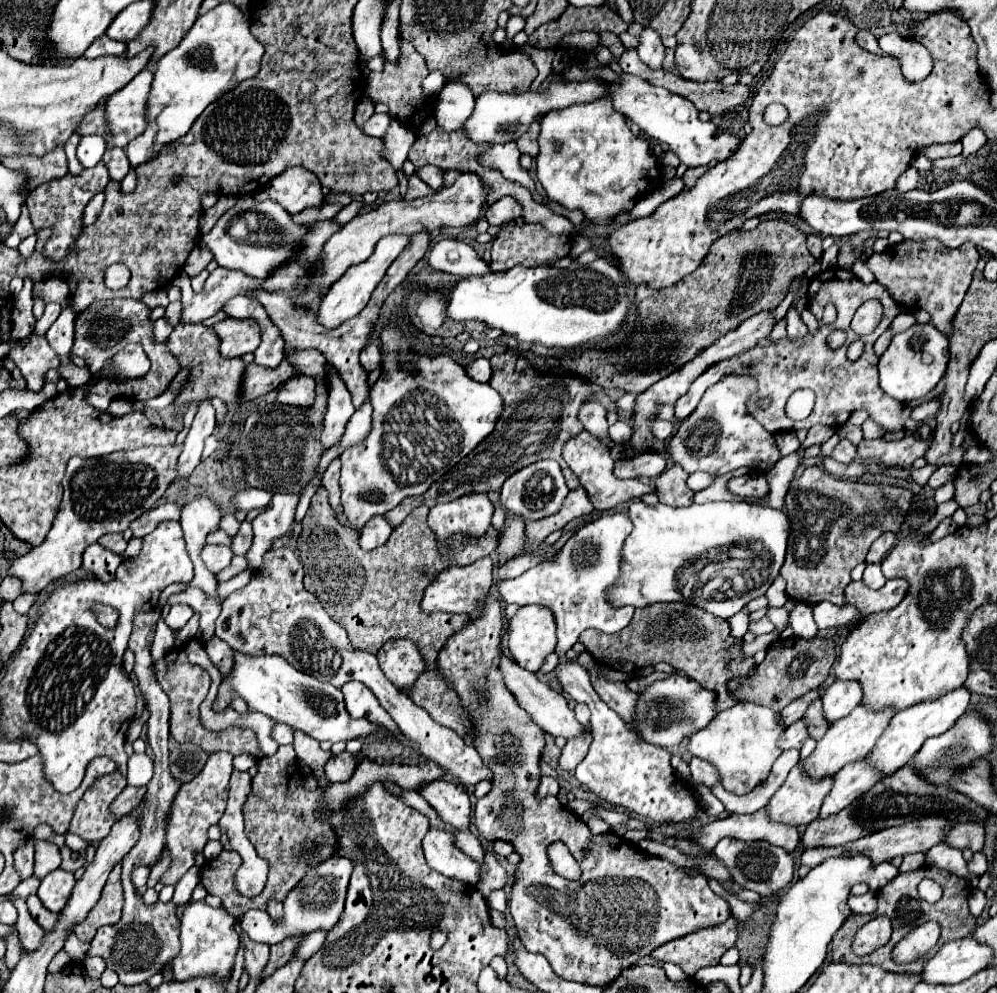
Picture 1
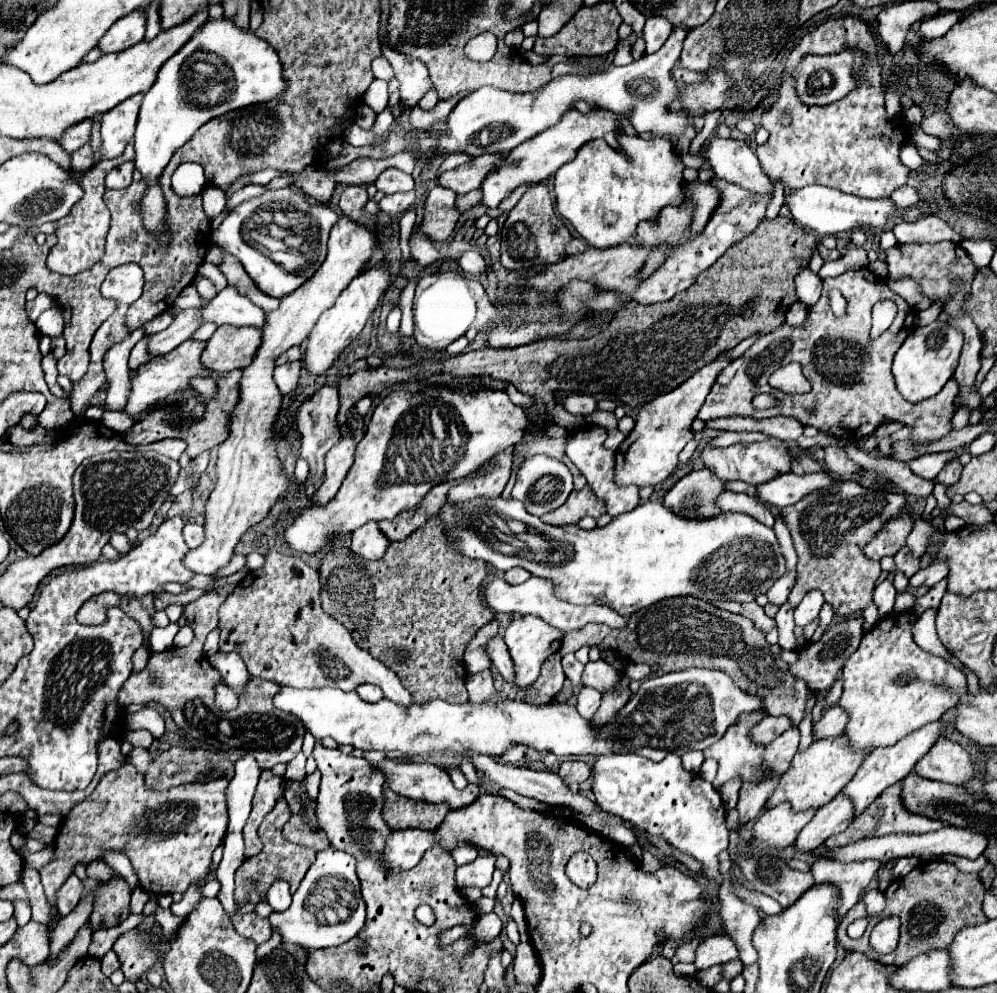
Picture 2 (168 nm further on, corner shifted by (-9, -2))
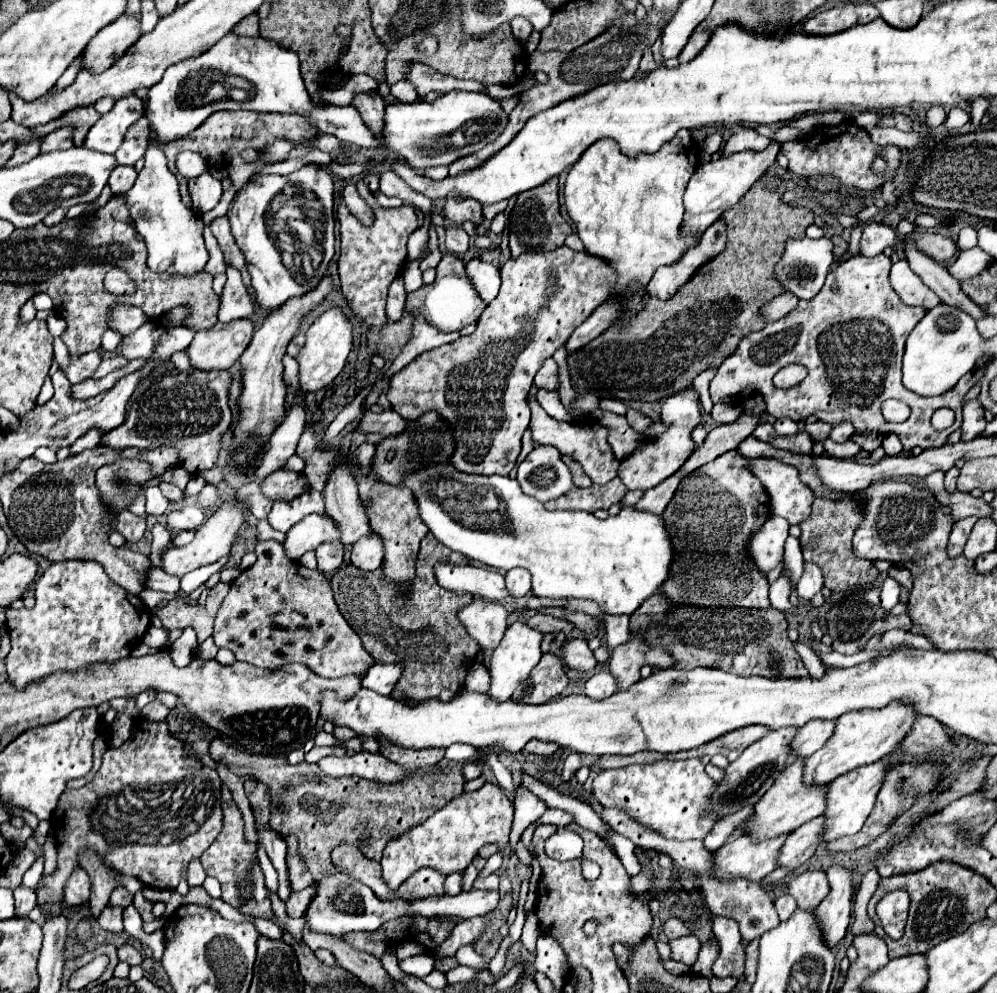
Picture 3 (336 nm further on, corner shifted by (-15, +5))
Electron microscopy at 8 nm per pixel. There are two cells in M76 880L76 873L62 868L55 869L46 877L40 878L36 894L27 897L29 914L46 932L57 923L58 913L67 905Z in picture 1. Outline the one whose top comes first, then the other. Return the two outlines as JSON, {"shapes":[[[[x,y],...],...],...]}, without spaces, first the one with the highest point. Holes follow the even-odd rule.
{"shapes":[[[[62,868],[55,869],[46,877],[40,878],[36,894],[46,909],[58,914],[67,905],[69,896],[75,888],[76,880],[76,873]]],[[[37,894],[29,895],[26,900],[26,905],[28,906],[31,917],[37,921],[37,924],[39,924],[43,930],[47,932],[53,929],[55,923],[57,923],[58,914],[46,909]]]]}

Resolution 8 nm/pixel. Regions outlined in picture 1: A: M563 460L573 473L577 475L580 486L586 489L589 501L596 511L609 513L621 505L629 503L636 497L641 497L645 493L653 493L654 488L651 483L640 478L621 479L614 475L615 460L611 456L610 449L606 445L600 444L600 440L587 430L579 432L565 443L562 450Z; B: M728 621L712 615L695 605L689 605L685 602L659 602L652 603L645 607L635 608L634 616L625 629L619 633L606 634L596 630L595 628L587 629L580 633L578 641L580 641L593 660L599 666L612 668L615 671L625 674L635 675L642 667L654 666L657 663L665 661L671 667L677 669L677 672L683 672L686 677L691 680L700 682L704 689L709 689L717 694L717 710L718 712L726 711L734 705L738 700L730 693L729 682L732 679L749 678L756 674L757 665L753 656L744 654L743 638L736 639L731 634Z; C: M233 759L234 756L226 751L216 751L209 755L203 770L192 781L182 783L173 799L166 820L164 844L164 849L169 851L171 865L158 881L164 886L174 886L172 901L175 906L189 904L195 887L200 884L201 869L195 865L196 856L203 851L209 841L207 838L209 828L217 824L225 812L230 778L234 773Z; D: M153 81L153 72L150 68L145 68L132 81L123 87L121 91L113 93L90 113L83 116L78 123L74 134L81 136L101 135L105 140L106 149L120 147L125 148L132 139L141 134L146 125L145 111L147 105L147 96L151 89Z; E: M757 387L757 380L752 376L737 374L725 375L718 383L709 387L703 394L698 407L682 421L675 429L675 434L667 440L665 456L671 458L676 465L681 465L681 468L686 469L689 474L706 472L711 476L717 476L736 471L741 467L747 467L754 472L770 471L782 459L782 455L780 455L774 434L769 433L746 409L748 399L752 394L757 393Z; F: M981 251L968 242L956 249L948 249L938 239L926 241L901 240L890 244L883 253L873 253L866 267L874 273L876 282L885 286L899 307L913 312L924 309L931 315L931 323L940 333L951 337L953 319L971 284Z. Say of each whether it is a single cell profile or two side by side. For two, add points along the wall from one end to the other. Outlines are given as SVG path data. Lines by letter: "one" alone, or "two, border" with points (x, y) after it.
A: one
B: one
C: two, border (194, 865), (179, 878), (174, 886)
D: two, border (105, 100), (103, 109), (105, 132), (103, 136)
E: one
F: one

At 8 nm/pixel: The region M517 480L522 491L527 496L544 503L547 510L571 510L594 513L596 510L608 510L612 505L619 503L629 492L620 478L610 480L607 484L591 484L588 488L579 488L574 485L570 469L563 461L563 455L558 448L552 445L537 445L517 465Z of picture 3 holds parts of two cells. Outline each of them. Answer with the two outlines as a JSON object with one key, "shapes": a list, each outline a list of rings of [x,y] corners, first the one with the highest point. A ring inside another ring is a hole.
{"shapes":[[[[535,444],[533,450],[526,458],[518,462],[517,467],[517,480],[522,491],[527,496],[532,496],[533,499],[539,500],[540,503],[545,503],[559,496],[563,496],[574,486],[570,469],[563,461],[563,455],[561,455],[561,452],[555,446]]],[[[620,478],[610,480],[607,484],[591,484],[588,488],[575,485],[563,496],[544,503],[547,510],[571,510],[594,513],[596,510],[608,510],[619,503],[629,492]]]]}

